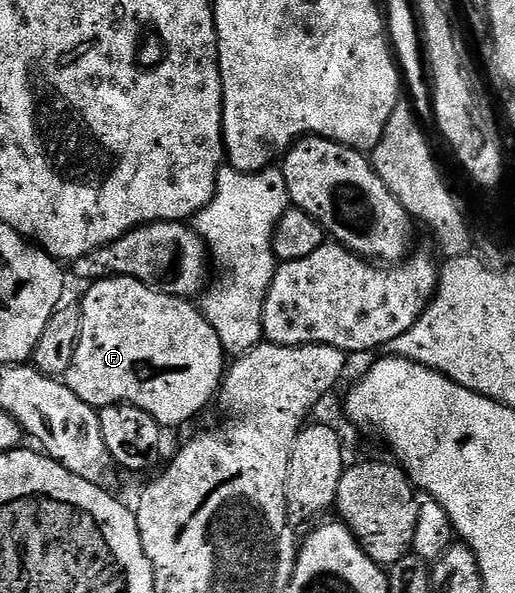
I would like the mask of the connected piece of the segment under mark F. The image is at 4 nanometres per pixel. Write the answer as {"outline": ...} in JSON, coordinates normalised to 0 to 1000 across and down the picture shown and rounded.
{"outline":[[[227,467],[225,470],[188,470],[175,479],[177,484],[161,497],[157,523],[161,540],[157,541],[157,562],[153,563],[153,580],[142,595],[142,616],[134,616],[126,642],[157,676],[165,676],[175,686],[198,690],[217,686],[223,680],[249,680],[266,690],[282,690],[297,705],[315,713],[318,722],[348,720],[353,713],[369,710],[377,700],[386,700],[410,680],[410,671],[423,668],[429,659],[429,648],[437,637],[437,594],[414,548],[394,533],[392,523],[377,509],[348,504],[340,497],[322,497],[311,491],[299,491],[293,484],[283,484],[274,474],[252,470],[250,467]]]}

